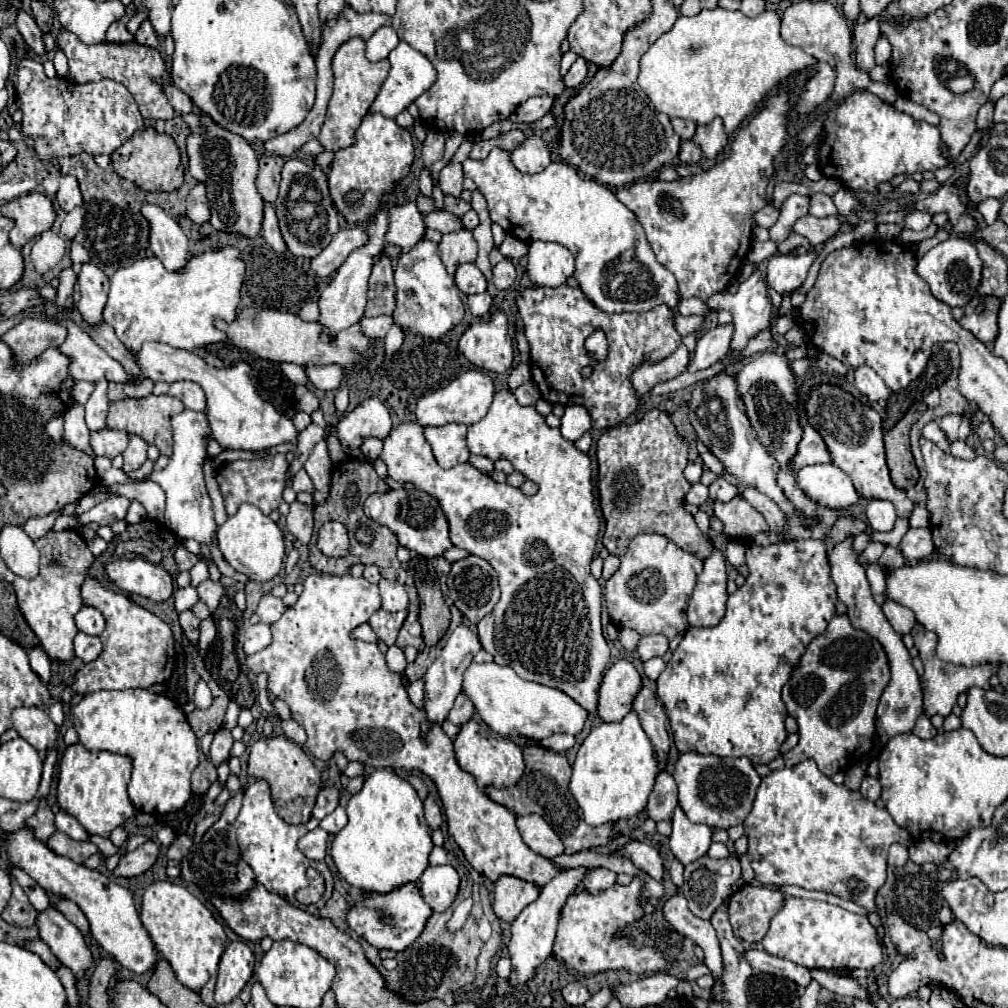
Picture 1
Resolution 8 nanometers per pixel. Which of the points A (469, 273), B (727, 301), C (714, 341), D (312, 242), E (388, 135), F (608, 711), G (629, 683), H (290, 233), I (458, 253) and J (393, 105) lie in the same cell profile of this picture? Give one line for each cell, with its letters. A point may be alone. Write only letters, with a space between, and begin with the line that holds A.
A
B
C
D H
E
F G
I
J

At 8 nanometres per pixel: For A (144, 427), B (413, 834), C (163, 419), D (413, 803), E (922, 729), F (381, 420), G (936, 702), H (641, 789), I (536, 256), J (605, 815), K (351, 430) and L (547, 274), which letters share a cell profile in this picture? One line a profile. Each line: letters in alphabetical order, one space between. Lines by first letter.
A C
B D
E
F K
G
H J
I L

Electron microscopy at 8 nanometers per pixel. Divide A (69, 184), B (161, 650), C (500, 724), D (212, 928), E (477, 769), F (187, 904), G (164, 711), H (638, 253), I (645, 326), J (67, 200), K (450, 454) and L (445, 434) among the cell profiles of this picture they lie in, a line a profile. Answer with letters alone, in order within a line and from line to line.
A J
B
C
D F
E
G
H
I
K L

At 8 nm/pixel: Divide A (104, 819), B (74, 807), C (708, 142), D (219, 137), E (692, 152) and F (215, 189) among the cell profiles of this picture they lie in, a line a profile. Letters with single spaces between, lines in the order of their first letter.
A B
C
D F
E

